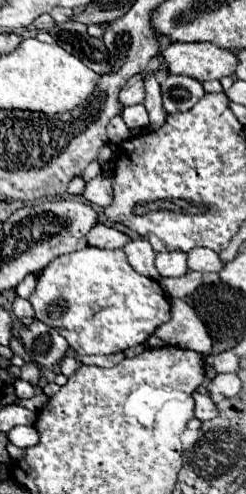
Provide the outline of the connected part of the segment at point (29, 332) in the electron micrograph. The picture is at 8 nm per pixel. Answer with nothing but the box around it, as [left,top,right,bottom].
[21,323,69,367]

